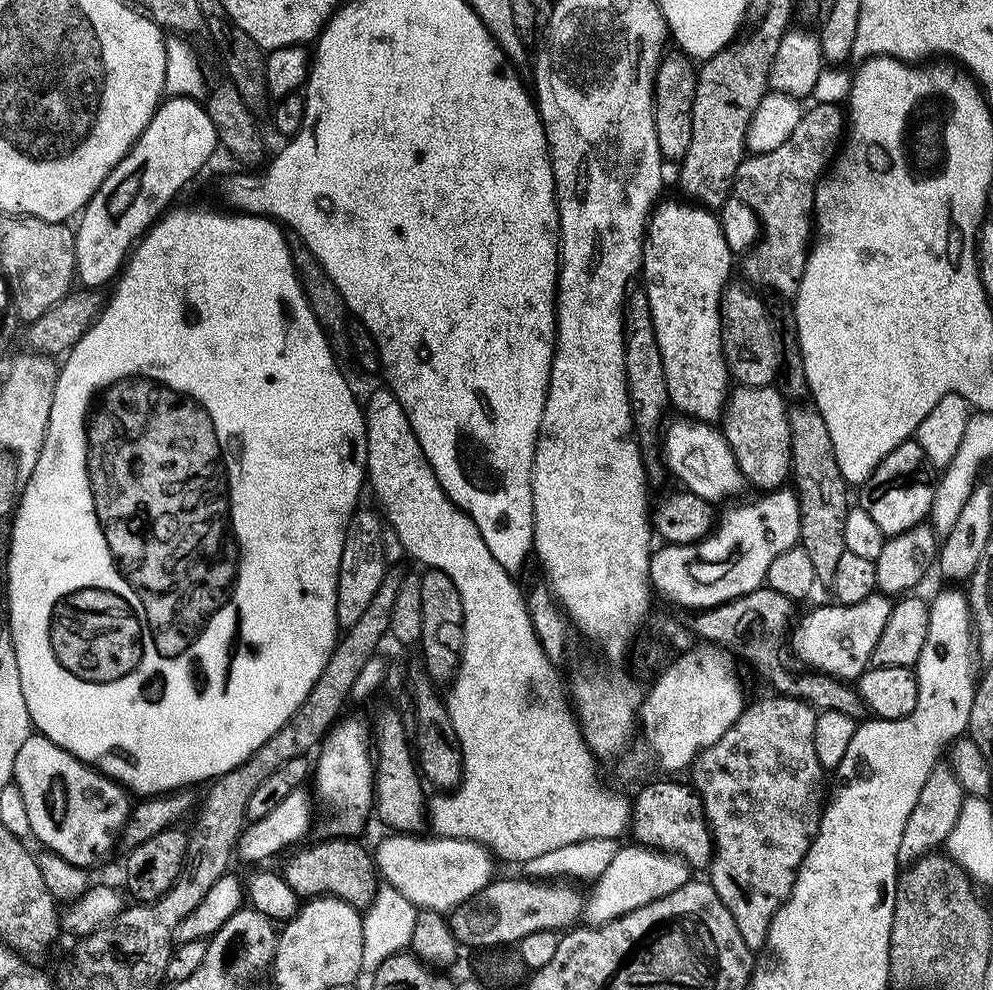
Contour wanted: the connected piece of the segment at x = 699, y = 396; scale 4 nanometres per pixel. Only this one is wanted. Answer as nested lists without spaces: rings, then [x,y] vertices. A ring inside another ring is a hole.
[[[666,200],[648,217],[648,228],[644,231],[642,276],[648,279],[646,291],[658,350],[662,350],[668,399],[673,409],[684,411],[681,413],[685,417],[716,422],[721,419],[730,391],[729,368],[724,357],[721,300],[730,280],[728,275],[732,272],[734,253],[726,242],[726,234],[722,234],[720,217],[713,209],[695,202],[679,204],[676,200]]]

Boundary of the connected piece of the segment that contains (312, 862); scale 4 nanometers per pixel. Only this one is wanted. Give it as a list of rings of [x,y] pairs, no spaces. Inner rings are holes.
[[[356,838],[323,839],[317,844],[305,843],[287,857],[289,860],[282,867],[284,881],[297,898],[336,896],[357,910],[367,909],[376,897],[378,887],[378,869],[373,853],[369,849],[367,852]]]

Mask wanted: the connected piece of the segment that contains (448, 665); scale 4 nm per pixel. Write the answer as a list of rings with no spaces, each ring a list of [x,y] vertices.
[[[426,568],[419,577],[422,603],[421,659],[433,683],[444,686],[455,679],[460,664],[463,646],[462,600],[452,578],[442,569]]]

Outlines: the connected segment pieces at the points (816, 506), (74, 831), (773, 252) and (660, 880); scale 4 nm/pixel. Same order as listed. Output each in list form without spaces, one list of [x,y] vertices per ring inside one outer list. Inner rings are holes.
[[[796,402],[788,409],[790,422],[790,450],[792,451],[791,479],[796,479],[794,491],[800,498],[800,544],[814,562],[817,581],[830,582],[834,578],[846,542],[846,514],[850,507],[848,485],[838,470],[838,458],[834,458],[834,442],[830,442],[830,430],[826,418],[811,402]]]
[[[33,734],[20,747],[12,778],[22,790],[32,836],[40,839],[47,851],[88,870],[117,847],[134,804],[128,801],[128,789],[97,772],[93,765],[83,764],[50,738]]]
[[[816,104],[805,111],[804,117],[794,126],[794,134],[782,142],[782,146],[774,146],[774,150],[753,152],[745,155],[738,166],[734,195],[742,198],[754,210],[760,223],[761,237],[756,245],[743,253],[744,272],[751,283],[765,284],[773,293],[784,297],[795,297],[802,286],[802,274],[806,270],[810,241],[814,236],[814,209],[816,206],[816,186],[820,177],[831,165],[842,141],[846,136],[846,112],[836,104]]]
[[[621,846],[615,857],[611,859],[610,866],[607,866],[591,885],[592,893],[590,891],[587,893],[582,913],[583,919],[589,925],[609,924],[611,920],[630,914],[630,910],[638,910],[678,890],[678,886],[688,883],[690,865],[683,856],[661,852],[655,848],[631,847]]]

